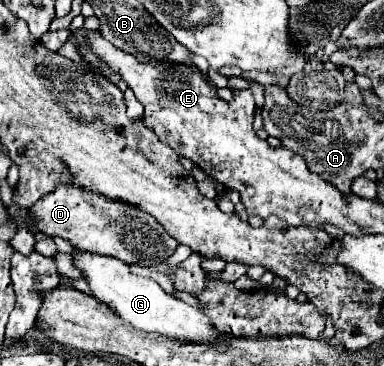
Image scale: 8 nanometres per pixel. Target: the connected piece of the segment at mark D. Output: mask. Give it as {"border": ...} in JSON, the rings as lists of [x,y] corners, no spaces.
{"border":[[[59,183],[53,193],[41,197],[33,207],[29,207],[29,217],[43,233],[51,237],[57,235],[69,239],[83,251],[111,255],[125,261],[127,265],[155,267],[171,257],[177,247],[177,241],[169,237],[167,231],[139,207],[117,203],[117,199],[109,201],[109,197],[101,193],[85,191],[83,187],[69,187],[65,183]]]}

